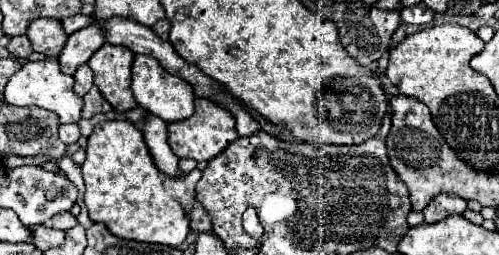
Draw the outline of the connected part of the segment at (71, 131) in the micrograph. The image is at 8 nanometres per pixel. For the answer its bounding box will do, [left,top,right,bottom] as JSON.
[59,122,81,144]

